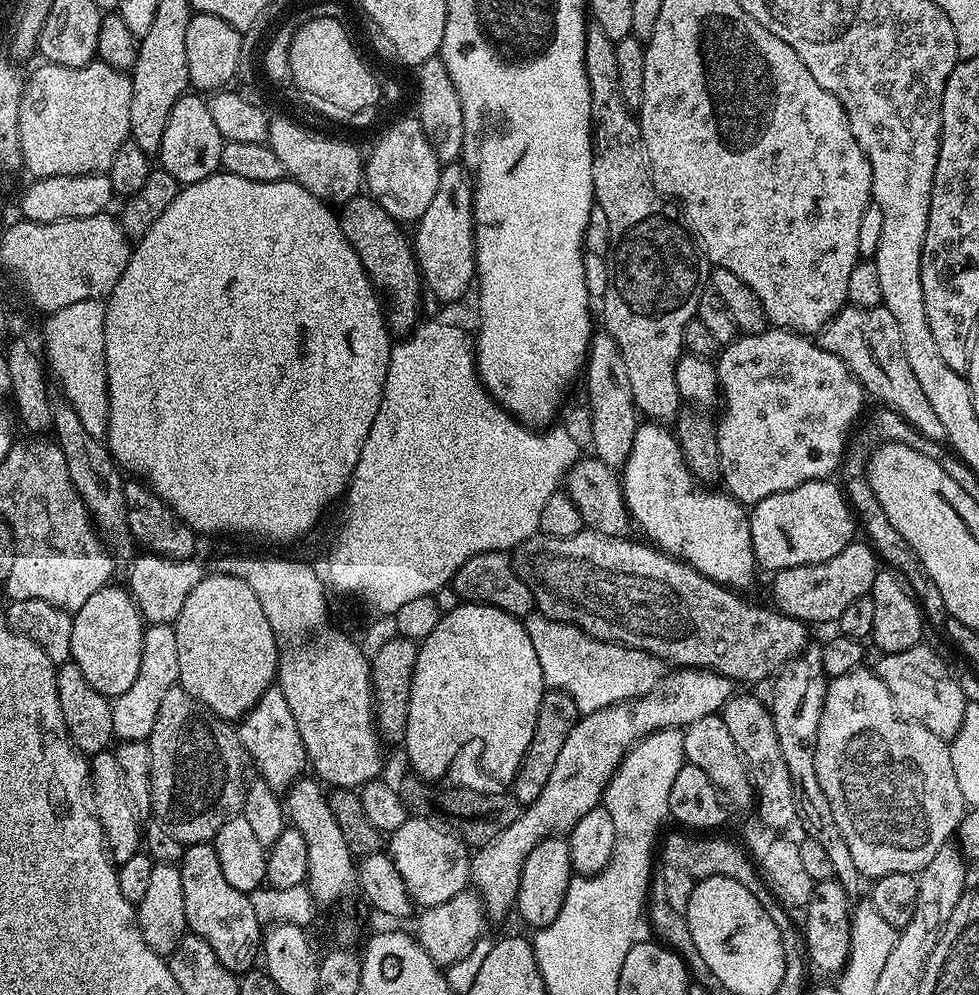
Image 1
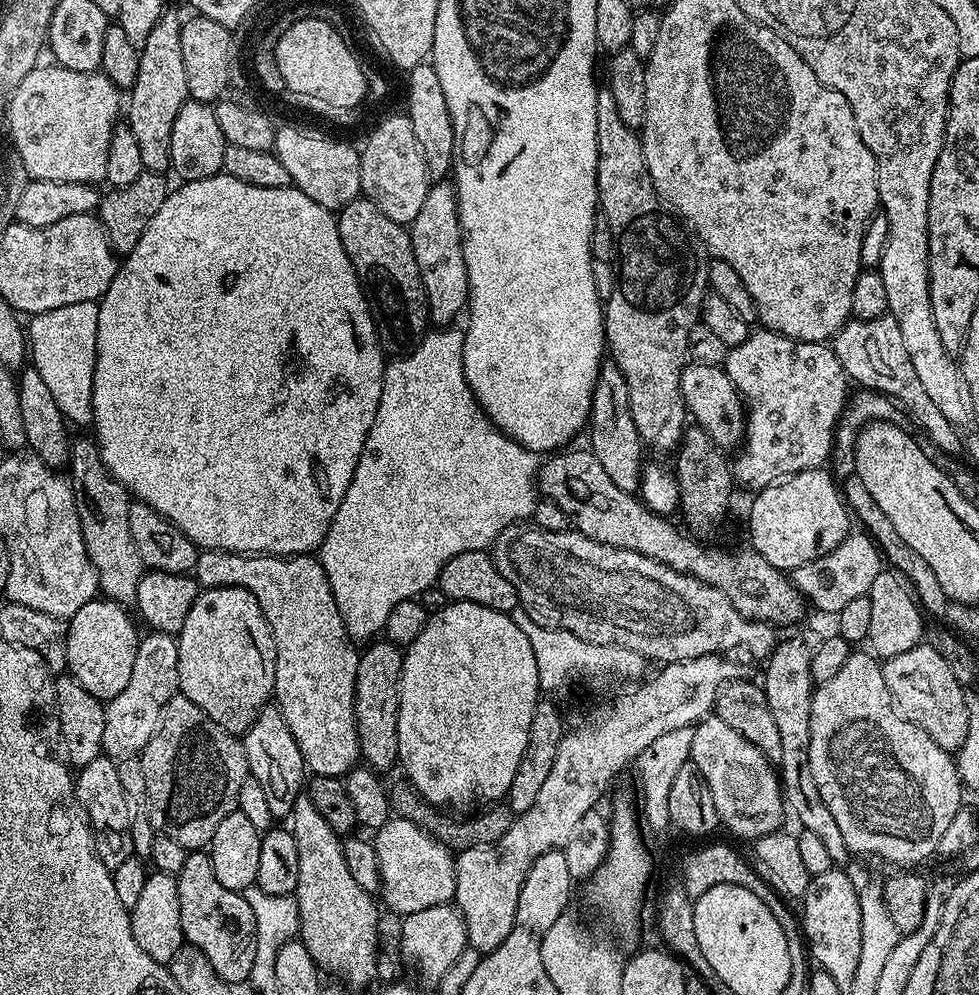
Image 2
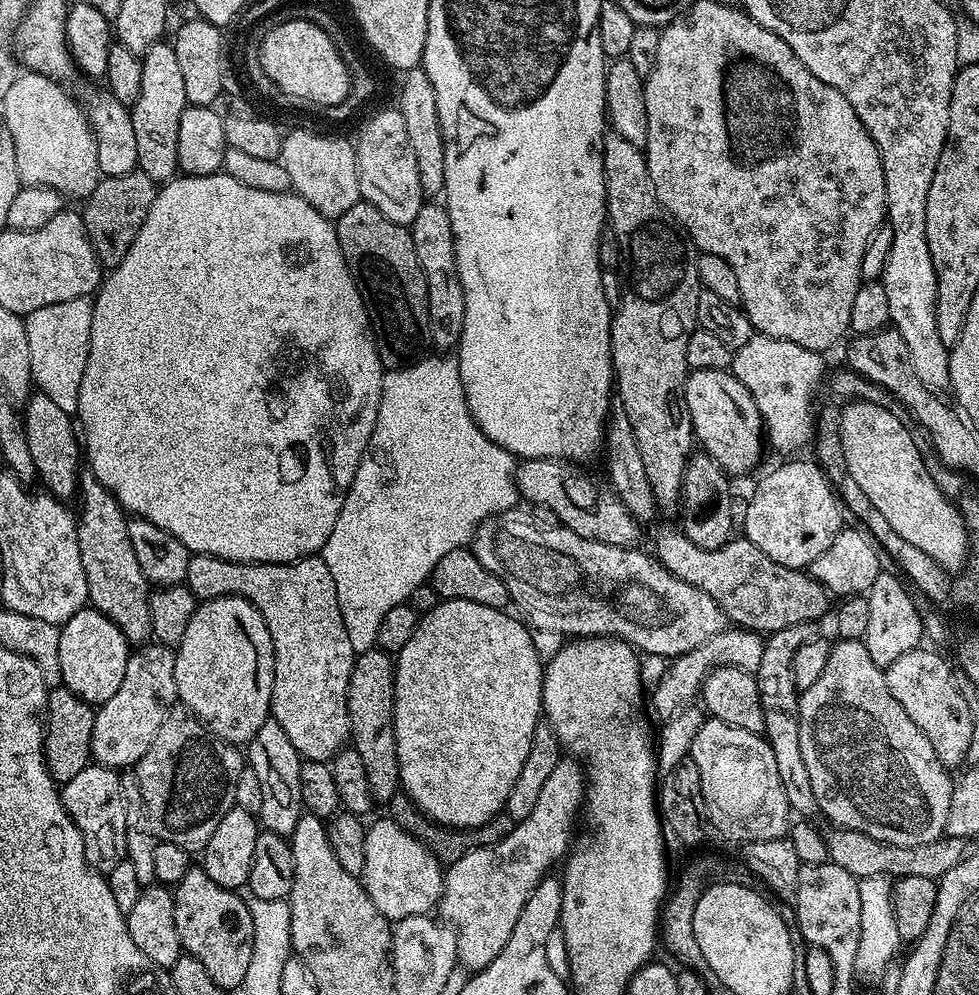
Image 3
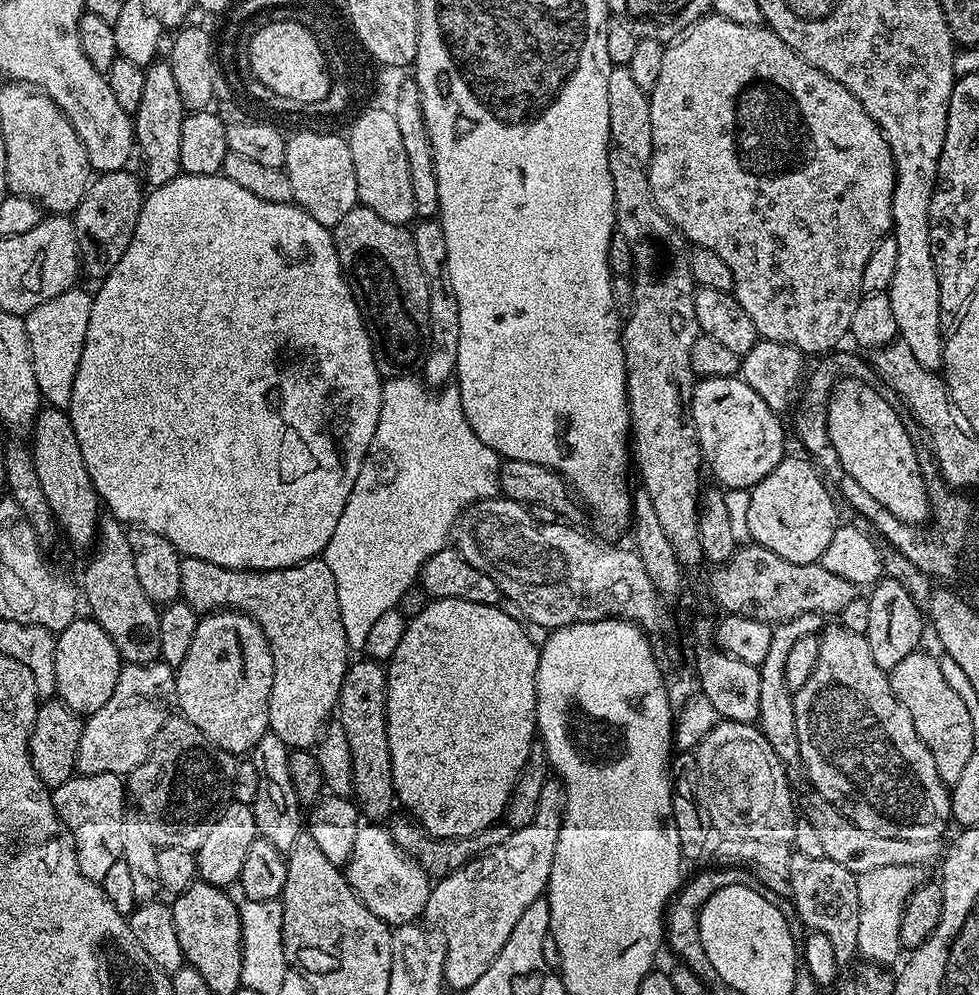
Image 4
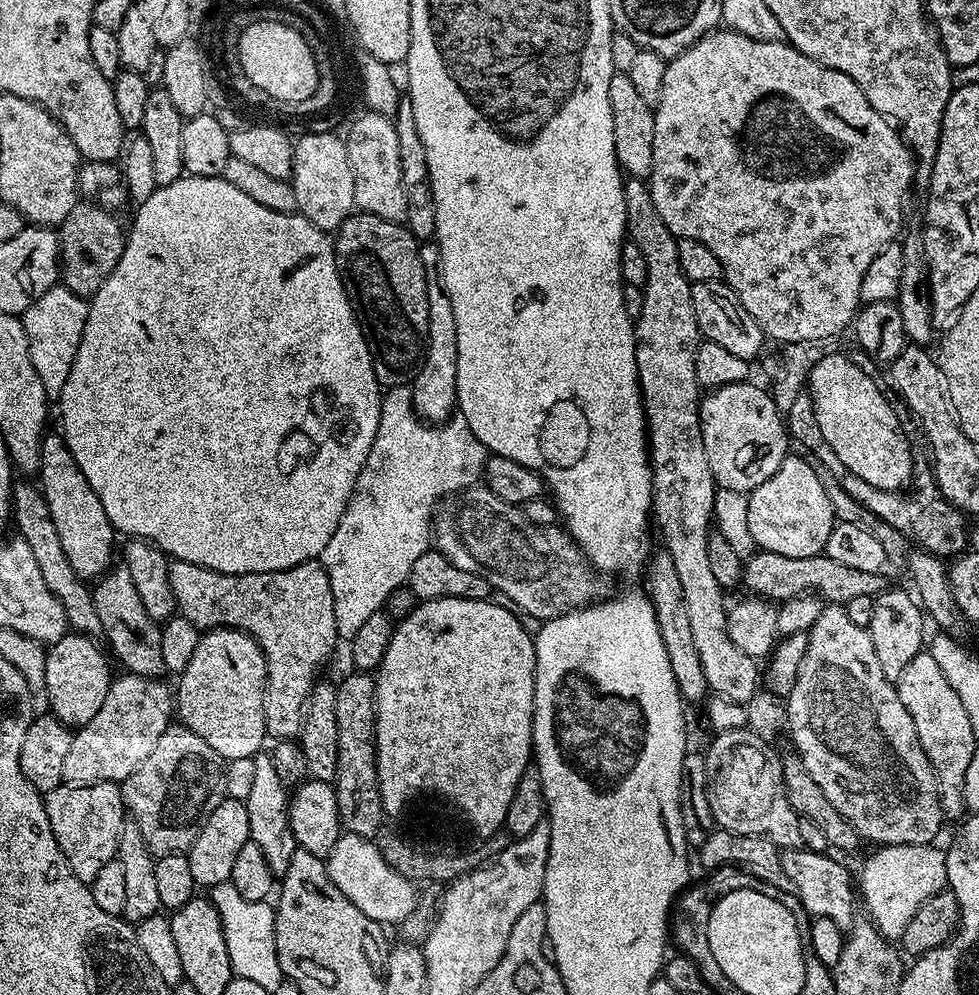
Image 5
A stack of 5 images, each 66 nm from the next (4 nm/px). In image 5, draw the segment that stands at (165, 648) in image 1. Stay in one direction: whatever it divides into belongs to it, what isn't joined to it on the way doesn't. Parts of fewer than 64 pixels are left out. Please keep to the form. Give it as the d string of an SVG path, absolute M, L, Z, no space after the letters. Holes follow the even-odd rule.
M117 675L109 686L106 702L102 702L102 710L98 710L98 714L94 714L90 722L75 729L70 750L66 753L66 762L62 765L65 785L88 788L98 782L123 782L127 776L134 774L134 770L138 770L138 766L150 756L162 734L168 730L170 716L173 717L174 714L174 694L171 687L168 688L165 681L157 677L120 675Z

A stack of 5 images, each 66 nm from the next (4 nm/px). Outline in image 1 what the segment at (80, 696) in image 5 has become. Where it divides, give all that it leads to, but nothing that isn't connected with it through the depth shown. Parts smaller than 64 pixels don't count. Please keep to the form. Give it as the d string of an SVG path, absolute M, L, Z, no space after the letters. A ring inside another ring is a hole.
M105 586L93 594L72 616L70 630L71 663L82 670L86 682L98 690L98 694L115 698L126 694L138 676L142 666L143 636L146 629L144 619L136 608L127 587Z

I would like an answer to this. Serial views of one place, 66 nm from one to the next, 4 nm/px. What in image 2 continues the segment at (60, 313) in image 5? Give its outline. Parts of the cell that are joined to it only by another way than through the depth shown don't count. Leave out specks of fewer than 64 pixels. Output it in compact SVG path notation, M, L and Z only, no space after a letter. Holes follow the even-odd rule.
M74 302L70 306L58 306L58 310L35 313L26 324L26 339L30 364L46 382L58 410L62 410L69 425L92 424L92 387L94 386L94 362L98 346L99 303Z

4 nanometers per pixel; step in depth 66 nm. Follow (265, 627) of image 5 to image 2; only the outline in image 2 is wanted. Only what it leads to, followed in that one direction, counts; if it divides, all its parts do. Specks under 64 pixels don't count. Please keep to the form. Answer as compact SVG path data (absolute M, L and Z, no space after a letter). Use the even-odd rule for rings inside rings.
M205 548L198 554L194 569L197 584L205 588L245 588L258 598L262 614L276 643L275 707L280 709L298 750L302 750L304 767L312 776L343 778L357 767L361 759L360 742L356 733L356 675L360 652L348 637L342 614L334 602L330 582L315 555L254 556L242 552L223 552Z

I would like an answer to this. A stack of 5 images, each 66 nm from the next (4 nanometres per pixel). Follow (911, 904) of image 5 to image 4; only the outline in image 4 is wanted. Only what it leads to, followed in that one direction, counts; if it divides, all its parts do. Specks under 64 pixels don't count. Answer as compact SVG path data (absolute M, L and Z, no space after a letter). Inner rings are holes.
M890 865L857 875L858 882L858 948L857 953L865 960L880 966L890 966L901 955L901 918L909 895L925 883L924 866Z

